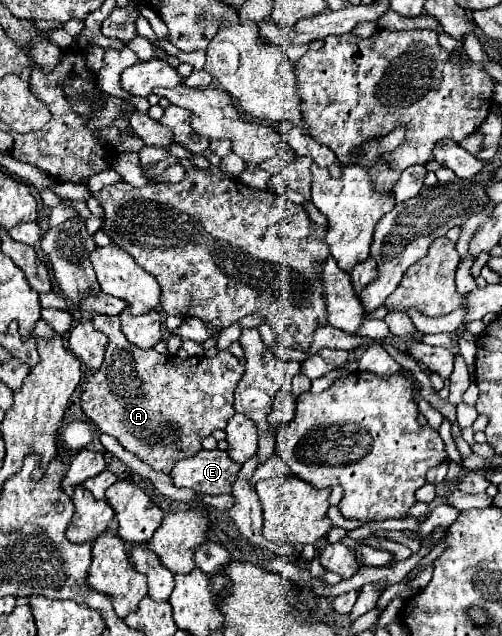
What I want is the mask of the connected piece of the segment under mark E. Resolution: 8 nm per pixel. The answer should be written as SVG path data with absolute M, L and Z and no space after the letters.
M201 449L195 457L183 459L173 467L173 483L207 495L231 493L231 485L241 465L229 459L227 451Z

